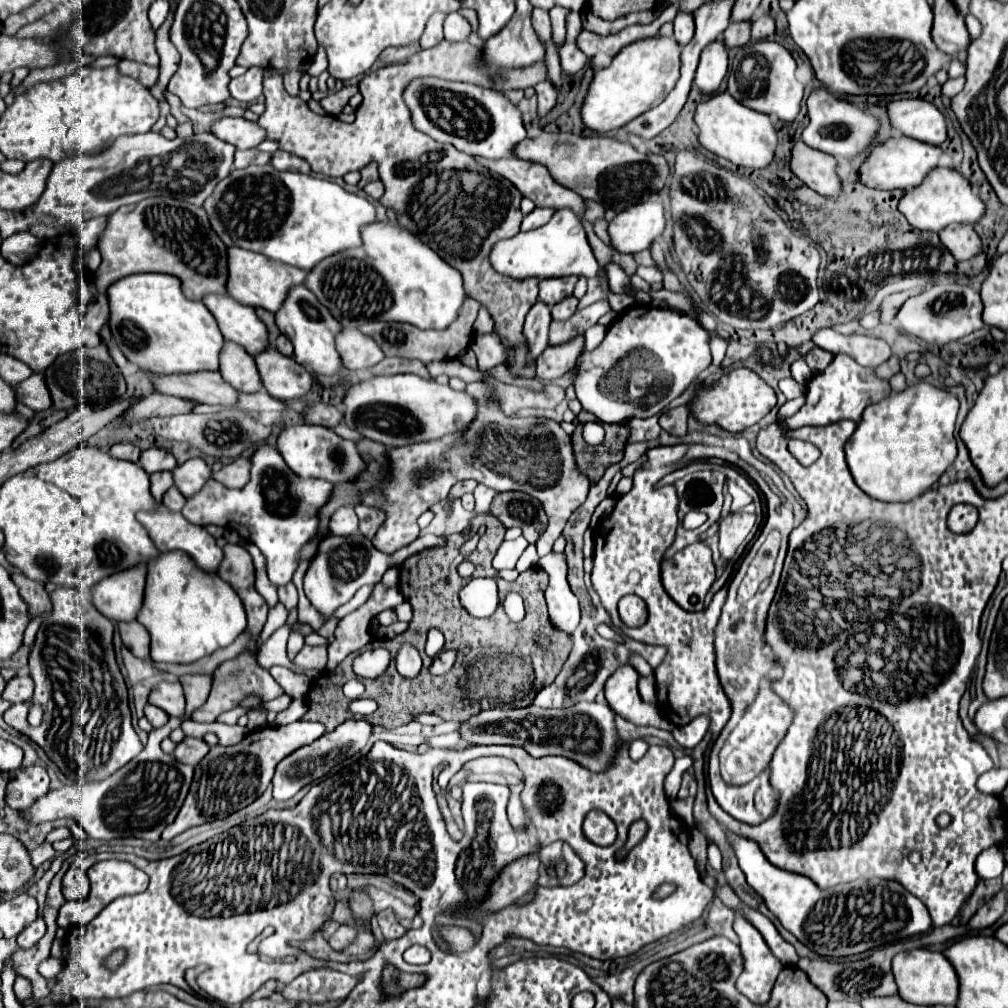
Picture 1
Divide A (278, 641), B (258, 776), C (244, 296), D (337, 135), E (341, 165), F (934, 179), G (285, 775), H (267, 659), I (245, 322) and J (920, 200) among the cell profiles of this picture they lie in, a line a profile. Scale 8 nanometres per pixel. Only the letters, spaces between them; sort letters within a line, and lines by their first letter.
A H
B
C
D E
F J
G
I

